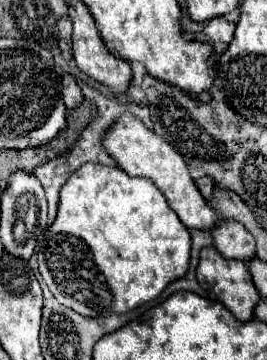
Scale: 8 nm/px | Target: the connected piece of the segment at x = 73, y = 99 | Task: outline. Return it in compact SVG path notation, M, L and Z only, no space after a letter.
M64 74L64 76L62 76L62 86L64 86L62 96L64 96L64 104L66 104L66 108L68 108L68 110L78 108L78 104L84 100L84 96L82 96L80 86L78 86L78 82L74 80L74 76Z

